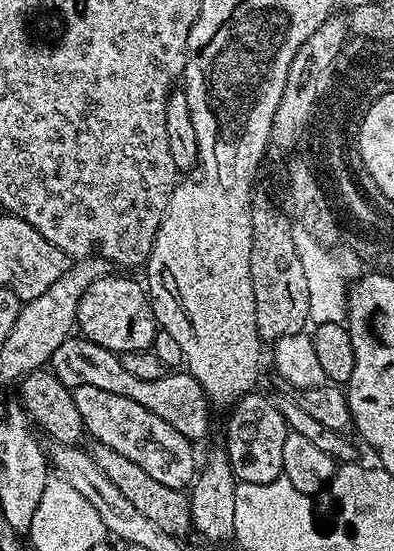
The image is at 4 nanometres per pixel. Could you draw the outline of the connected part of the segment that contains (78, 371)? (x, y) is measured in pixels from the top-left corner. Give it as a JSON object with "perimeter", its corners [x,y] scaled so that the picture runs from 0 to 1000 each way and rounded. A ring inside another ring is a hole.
{"perimeter":[[[183,608],[173,617],[160,619],[147,630],[147,637],[137,637],[127,668],[142,686],[178,708],[190,706],[195,699],[259,702],[259,710],[289,710],[289,717],[320,717],[320,724],[340,724],[340,731],[360,731],[360,739],[371,739],[371,746],[391,746],[391,753],[401,753],[401,760],[421,760],[421,768],[431,768],[431,775],[442,775],[442,782],[459,786],[477,800],[495,802],[497,793],[513,791],[528,779],[533,730],[520,721],[503,688],[492,688],[475,673],[431,673],[411,688],[350,688],[332,673],[320,673],[320,666],[310,666],[302,641],[284,641],[269,630],[223,617],[211,608]]]}

